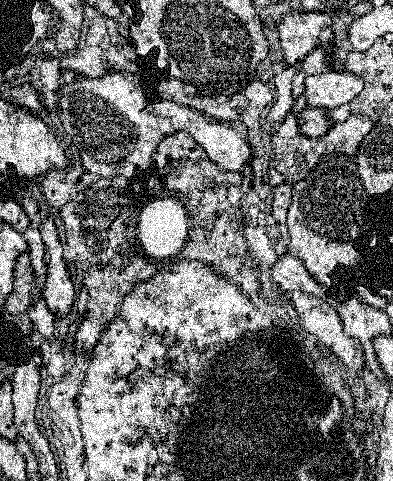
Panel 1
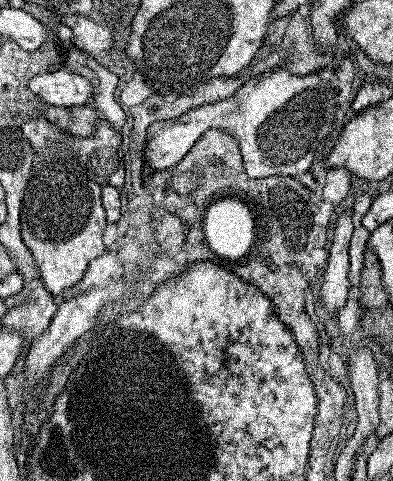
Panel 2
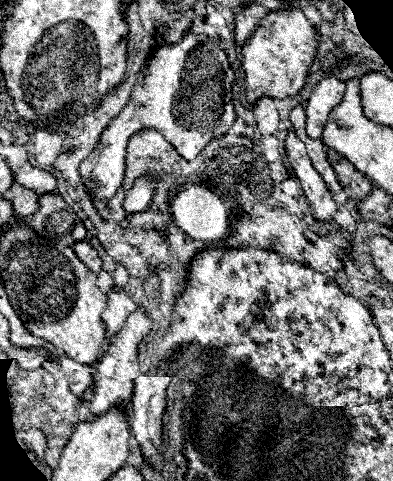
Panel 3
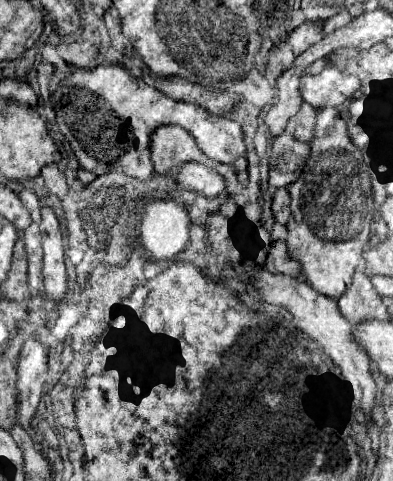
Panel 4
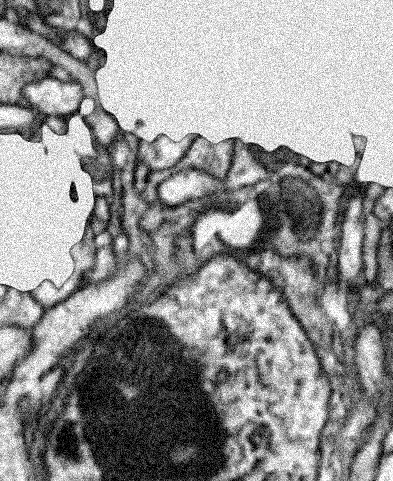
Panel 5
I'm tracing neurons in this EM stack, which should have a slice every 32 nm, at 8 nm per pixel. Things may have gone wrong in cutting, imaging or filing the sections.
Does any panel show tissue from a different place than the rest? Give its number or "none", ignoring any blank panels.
none

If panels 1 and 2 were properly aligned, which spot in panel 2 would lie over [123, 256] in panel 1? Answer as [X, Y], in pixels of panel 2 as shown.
[269, 256]

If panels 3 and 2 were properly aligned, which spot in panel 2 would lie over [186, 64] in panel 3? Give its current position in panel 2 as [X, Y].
[298, 96]

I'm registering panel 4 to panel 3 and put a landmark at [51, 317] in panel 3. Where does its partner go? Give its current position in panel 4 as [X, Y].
[345, 236]

